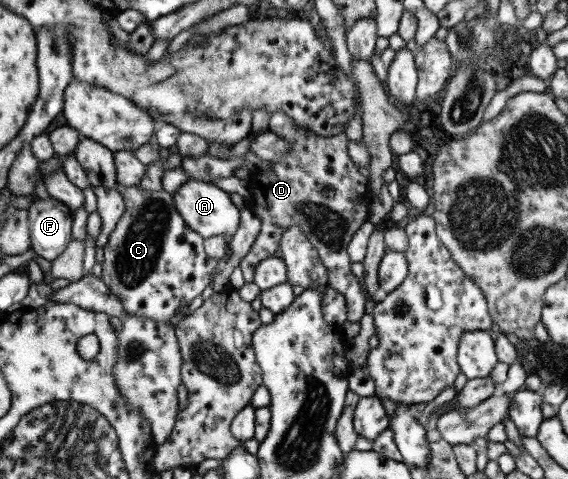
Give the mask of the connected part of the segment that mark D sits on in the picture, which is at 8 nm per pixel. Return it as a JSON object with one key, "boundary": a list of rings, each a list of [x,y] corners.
{"boundary":[[[282,111],[270,114],[267,130],[290,143],[290,150],[270,162],[268,168],[251,173],[250,199],[247,208],[259,219],[259,232],[251,249],[239,261],[244,283],[251,283],[259,261],[278,255],[279,240],[288,227],[296,225],[317,250],[327,273],[327,286],[335,289],[345,301],[345,321],[359,322],[365,311],[366,296],[361,279],[353,276],[347,256],[347,243],[359,226],[368,219],[366,177],[357,172],[347,151],[343,132],[321,137],[294,125]]]}

